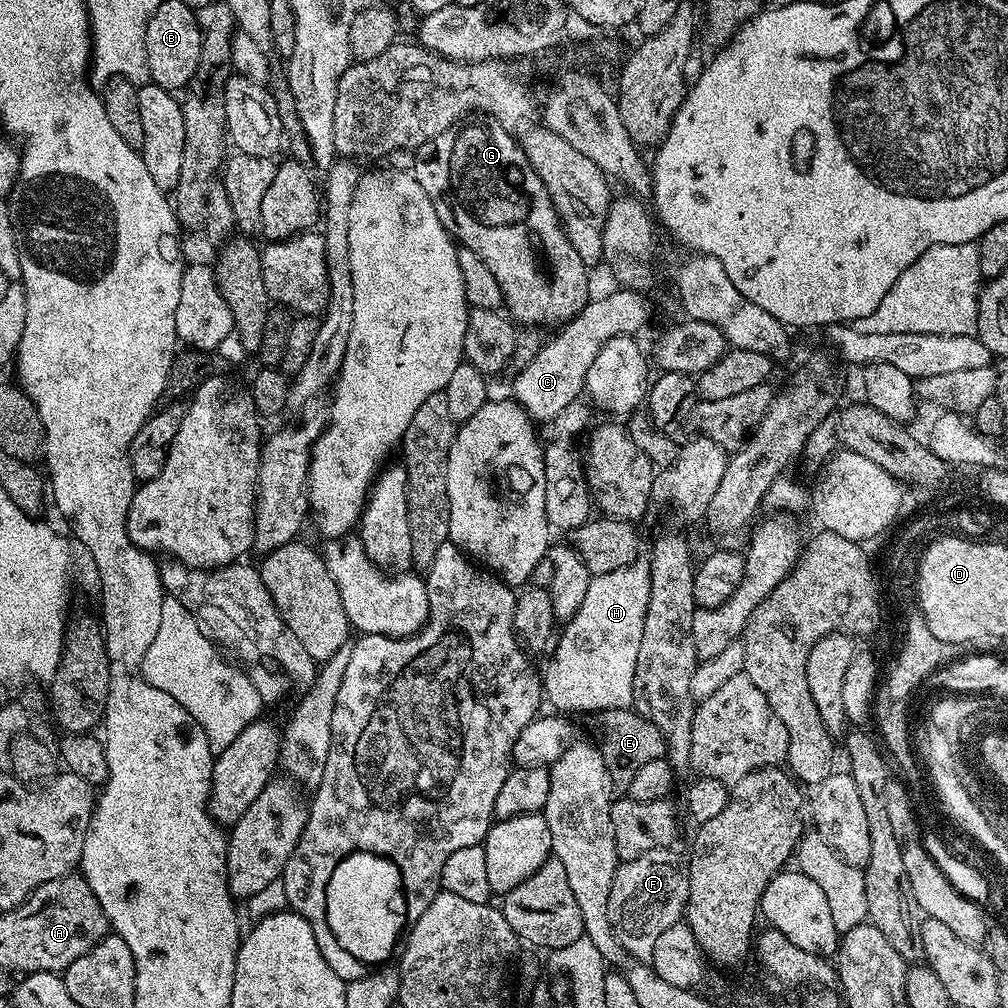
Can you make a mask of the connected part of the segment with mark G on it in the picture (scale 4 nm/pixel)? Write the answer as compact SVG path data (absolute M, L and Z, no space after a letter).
M476 114L459 120L454 126L442 130L438 138L430 138L430 142L415 149L411 173L422 190L426 190L426 198L430 198L449 236L463 247L474 250L474 254L486 262L494 278L498 278L507 315L520 326L555 329L567 324L588 305L590 265L582 262L582 258L578 258L578 250L570 246L570 238L564 233L560 215L556 213L542 178L538 178L534 166L530 166L521 141L512 136L515 135L509 129L488 116Z

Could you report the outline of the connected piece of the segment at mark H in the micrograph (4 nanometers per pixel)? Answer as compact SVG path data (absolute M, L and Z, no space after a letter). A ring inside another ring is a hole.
M644 558L622 570L592 577L582 606L563 625L564 633L562 628L550 652L552 661L542 672L547 703L552 703L557 713L603 714L608 708L632 708L634 666L638 666L638 645L642 642L651 585L652 569Z

